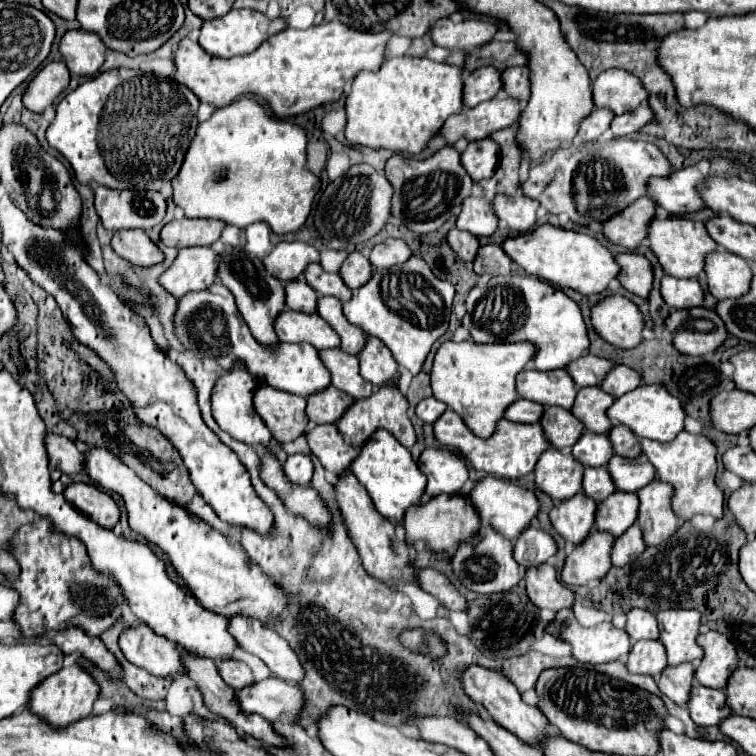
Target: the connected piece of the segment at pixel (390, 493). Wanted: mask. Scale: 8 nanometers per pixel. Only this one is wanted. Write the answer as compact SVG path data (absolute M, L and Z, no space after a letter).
M386 430L374 432L374 436L362 446L360 456L352 464L352 472L358 478L358 482L368 490L370 498L374 500L376 510L392 522L400 524L404 520L404 512L410 506L418 506L424 498L426 476L420 472L418 464L412 460L410 450L404 448Z

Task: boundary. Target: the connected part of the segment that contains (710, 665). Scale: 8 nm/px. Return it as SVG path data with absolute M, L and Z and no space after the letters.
M720 632L700 634L698 644L704 648L706 656L696 668L696 680L706 688L724 690L730 674L738 668L738 656L734 644L728 640L728 636Z

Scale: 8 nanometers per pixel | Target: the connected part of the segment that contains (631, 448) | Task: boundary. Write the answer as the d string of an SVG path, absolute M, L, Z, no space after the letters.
M614 426L608 434L612 446L614 446L614 452L618 456L624 456L624 458L638 458L642 454L642 448L640 448L640 440L638 436L630 430L630 428L624 428L624 426Z

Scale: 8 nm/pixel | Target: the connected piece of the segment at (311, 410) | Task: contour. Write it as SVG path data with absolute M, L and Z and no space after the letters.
M330 386L324 392L308 398L306 414L316 424L336 424L352 404L354 404L352 396Z

